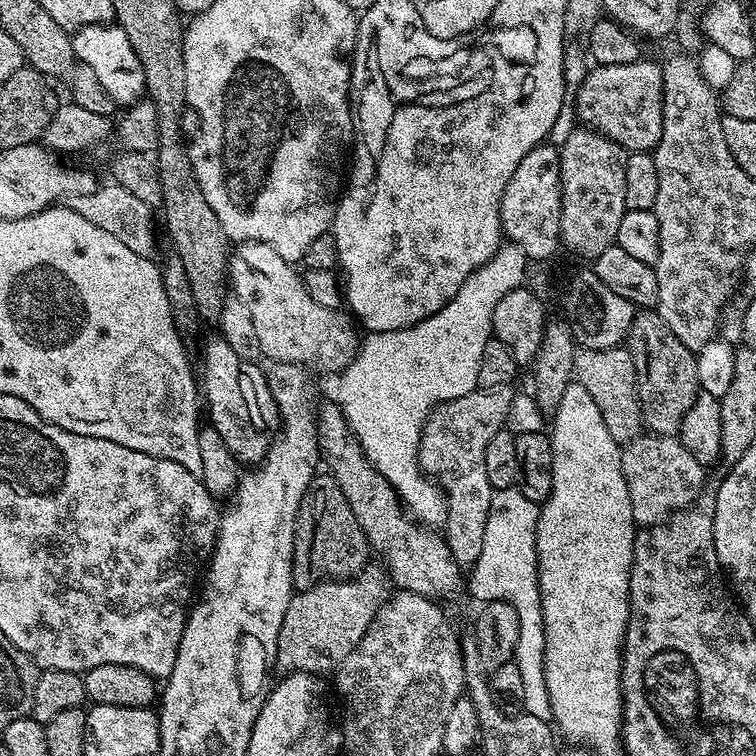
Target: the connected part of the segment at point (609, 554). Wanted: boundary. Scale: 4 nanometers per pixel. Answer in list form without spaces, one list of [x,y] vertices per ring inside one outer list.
[[[575,382],[566,386],[562,393],[562,402],[558,402],[558,410],[550,420],[552,438],[552,492],[540,508],[540,517],[536,527],[536,577],[540,583],[540,609],[544,623],[544,677],[546,678],[546,694],[550,694],[550,710],[555,727],[568,740],[576,744],[589,744],[596,748],[600,740],[621,739],[620,720],[622,721],[622,689],[620,687],[620,666],[624,647],[624,631],[628,629],[628,583],[632,569],[632,555],[636,545],[637,525],[632,519],[630,510],[630,490],[626,486],[624,471],[620,465],[621,445],[606,430],[602,420],[602,412],[594,403],[594,398],[586,390],[586,386]]]

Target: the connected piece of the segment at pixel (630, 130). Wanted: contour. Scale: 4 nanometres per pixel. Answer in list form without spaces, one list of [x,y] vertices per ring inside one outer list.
[[[641,58],[623,64],[610,66],[601,64],[593,67],[593,72],[580,84],[576,92],[576,116],[585,129],[599,132],[601,136],[610,138],[625,152],[652,152],[656,143],[662,138],[662,106],[664,105],[665,69],[660,69],[652,60]]]

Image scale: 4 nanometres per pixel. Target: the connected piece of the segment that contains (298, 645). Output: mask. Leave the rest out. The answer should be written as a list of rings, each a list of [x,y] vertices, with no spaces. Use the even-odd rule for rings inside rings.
[[[365,567],[359,576],[351,580],[330,580],[297,591],[293,595],[290,606],[286,606],[286,618],[282,618],[282,626],[278,630],[276,643],[275,667],[285,668],[285,673],[316,672],[331,673],[354,649],[364,636],[365,630],[372,625],[377,610],[385,600],[389,599],[390,577],[383,567]]]

